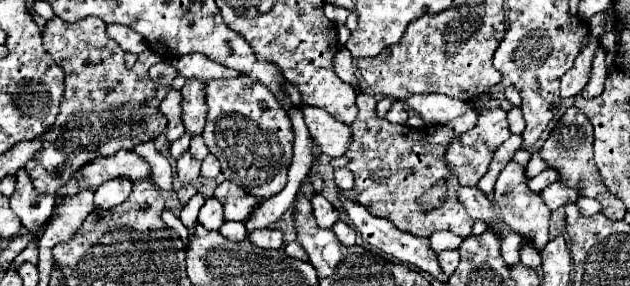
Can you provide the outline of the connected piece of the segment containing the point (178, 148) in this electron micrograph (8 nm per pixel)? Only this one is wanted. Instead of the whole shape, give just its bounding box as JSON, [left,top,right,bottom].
[170,136,190,160]

